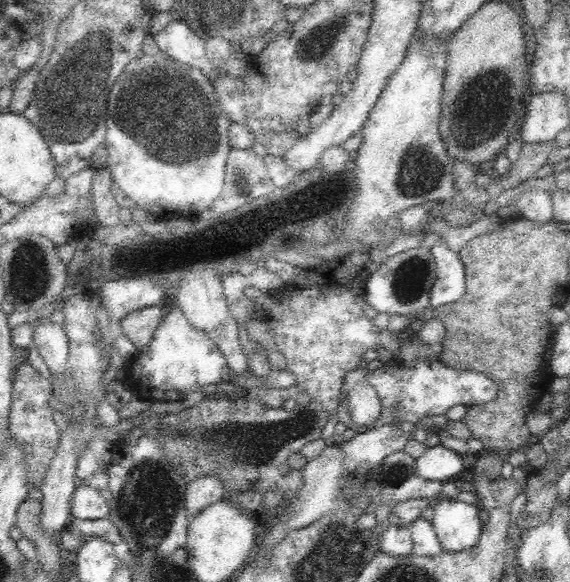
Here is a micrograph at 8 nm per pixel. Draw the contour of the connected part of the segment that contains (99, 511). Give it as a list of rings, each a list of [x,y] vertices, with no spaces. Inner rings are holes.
[[[79,483],[74,493],[70,513],[79,520],[99,520],[108,517],[108,501],[87,483]]]

